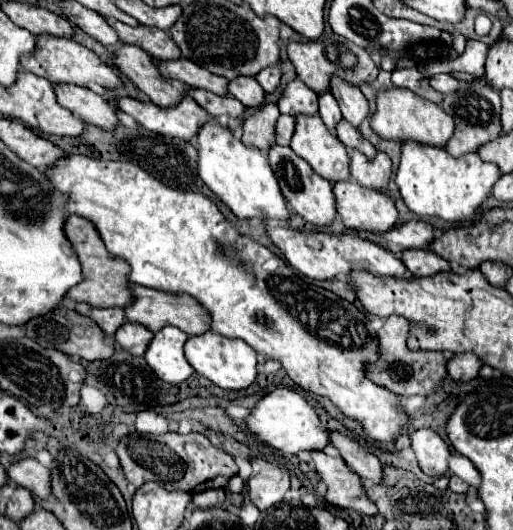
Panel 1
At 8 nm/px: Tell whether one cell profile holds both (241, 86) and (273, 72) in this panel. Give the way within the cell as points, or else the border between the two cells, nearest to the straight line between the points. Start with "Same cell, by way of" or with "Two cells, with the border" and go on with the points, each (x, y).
Two cells, with the border (254, 77), (257, 80), (257, 83), (261, 85), (261, 87), (263, 88), (263, 91), (266, 91), (266, 94)

